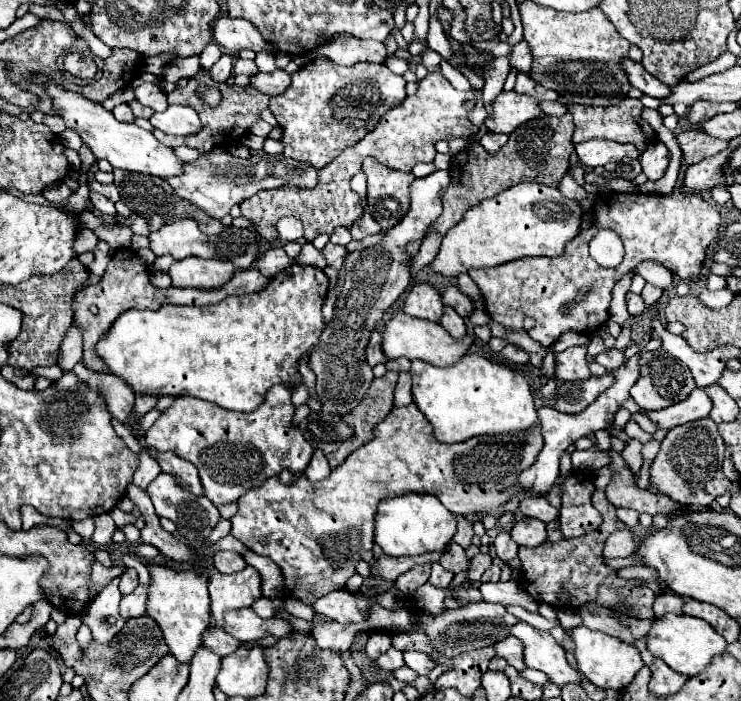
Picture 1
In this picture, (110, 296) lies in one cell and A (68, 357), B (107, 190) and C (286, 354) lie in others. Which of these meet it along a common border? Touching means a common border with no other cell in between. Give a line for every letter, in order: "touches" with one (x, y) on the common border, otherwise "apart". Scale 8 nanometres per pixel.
A: touches (82, 339)
B: apart
C: touches (110, 326)

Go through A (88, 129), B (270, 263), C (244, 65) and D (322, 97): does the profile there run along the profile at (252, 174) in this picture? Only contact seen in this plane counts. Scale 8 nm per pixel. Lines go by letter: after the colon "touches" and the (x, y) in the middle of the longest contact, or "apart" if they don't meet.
A: touches (178, 175)
B: apart
C: apart
D: touches (300, 160)

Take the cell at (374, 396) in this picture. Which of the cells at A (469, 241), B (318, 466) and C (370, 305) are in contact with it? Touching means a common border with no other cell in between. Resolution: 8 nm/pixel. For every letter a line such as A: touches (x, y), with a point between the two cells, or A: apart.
A: apart
B: touches (328, 461)
C: touches (360, 400)

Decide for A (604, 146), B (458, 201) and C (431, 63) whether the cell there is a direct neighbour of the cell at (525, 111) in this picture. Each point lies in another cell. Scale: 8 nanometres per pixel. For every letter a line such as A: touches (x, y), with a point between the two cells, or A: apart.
A: apart
B: touches (526, 121)
C: apart

